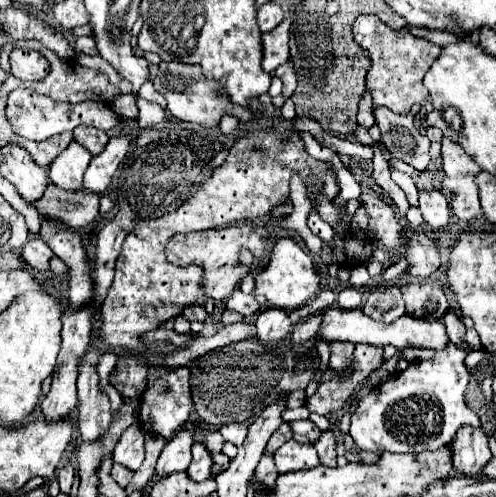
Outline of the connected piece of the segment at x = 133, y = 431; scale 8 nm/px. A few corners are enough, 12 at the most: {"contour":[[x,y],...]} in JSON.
{"contour":[[138,424],[118,440],[112,460],[130,470],[144,462],[144,436]]}

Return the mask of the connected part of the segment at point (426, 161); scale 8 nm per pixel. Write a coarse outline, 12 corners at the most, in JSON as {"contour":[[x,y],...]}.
{"contour":[[378,108],[382,144],[418,172],[430,166],[430,140],[412,116]]}

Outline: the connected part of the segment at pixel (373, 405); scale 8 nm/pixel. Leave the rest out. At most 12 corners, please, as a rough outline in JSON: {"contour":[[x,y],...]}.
{"contour":[[452,342],[374,386],[352,414],[360,450],[426,452],[480,424]]}

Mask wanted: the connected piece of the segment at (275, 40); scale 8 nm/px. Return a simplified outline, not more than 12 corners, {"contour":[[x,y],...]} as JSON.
{"contour":[[294,14],[262,34],[262,68],[272,74],[288,60]]}

